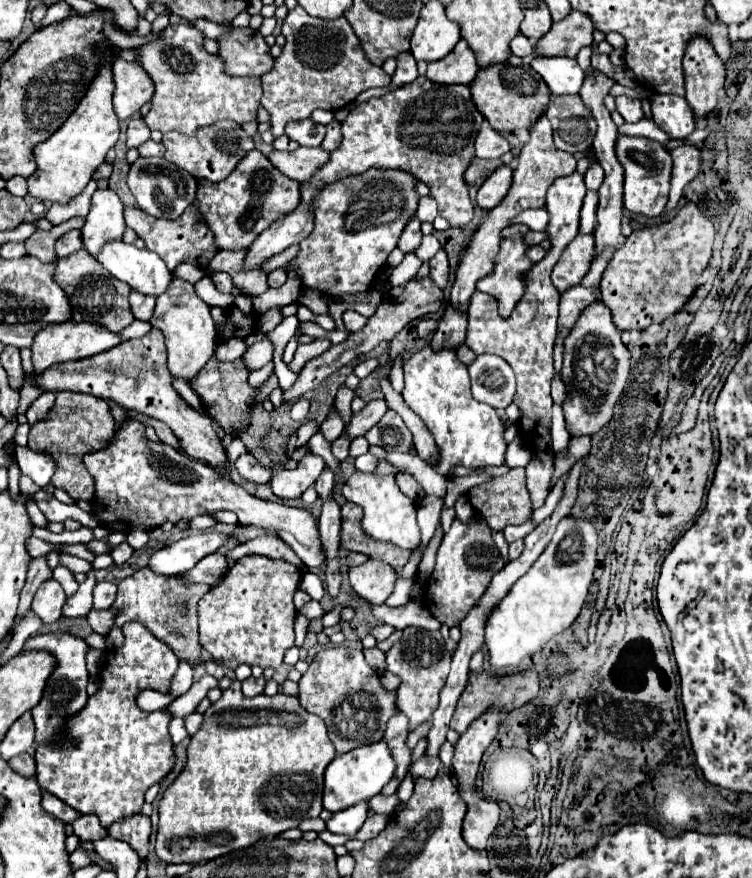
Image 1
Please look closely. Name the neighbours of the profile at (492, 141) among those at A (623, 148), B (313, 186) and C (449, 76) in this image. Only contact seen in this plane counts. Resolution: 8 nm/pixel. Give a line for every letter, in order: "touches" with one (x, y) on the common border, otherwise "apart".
A: apart
B: touches (474, 139)
C: apart

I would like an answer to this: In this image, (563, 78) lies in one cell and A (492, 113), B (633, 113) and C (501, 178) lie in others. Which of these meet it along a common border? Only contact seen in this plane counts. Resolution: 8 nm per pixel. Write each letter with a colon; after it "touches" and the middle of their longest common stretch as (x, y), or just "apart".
A: touches (541, 76)
B: apart
C: apart

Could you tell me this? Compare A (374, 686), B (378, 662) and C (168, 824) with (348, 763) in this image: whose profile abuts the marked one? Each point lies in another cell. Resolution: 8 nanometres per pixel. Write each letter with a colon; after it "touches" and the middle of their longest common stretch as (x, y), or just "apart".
A: touches (360, 745)
B: apart
C: touches (323, 782)

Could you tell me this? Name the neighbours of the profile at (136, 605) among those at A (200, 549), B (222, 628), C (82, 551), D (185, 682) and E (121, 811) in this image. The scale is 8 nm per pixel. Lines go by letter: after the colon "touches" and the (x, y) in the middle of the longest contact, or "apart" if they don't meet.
A: touches (161, 573)
B: touches (197, 616)
C: apart
D: touches (188, 663)
E: touches (154, 635)

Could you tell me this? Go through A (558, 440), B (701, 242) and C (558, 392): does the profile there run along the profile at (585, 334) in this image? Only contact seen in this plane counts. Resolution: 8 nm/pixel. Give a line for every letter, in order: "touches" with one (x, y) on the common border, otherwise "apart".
A: touches (564, 422)
B: touches (611, 315)
C: touches (564, 387)

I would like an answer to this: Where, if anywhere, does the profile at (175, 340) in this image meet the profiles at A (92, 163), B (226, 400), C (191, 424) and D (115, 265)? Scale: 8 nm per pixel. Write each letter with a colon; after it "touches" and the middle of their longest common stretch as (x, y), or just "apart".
A: apart
B: touches (202, 368)
C: touches (165, 349)
D: touches (166, 288)

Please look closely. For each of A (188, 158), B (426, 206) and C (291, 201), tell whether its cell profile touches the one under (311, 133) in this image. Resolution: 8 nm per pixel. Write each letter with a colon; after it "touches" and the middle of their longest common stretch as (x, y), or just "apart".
A: apart
B: apart
C: apart

